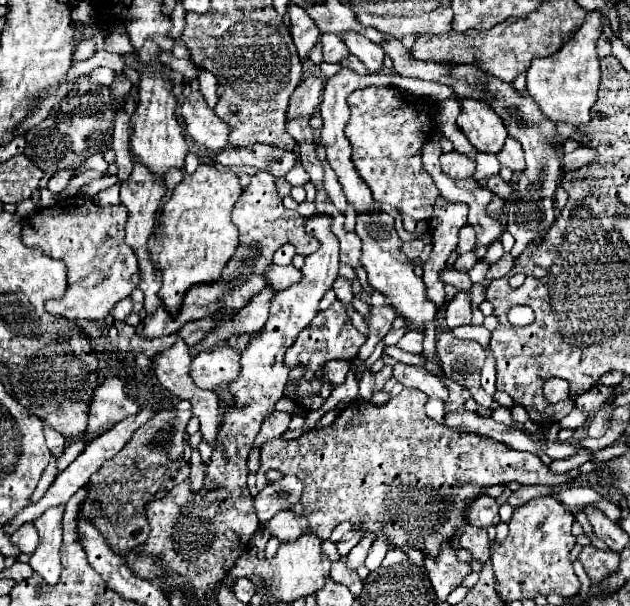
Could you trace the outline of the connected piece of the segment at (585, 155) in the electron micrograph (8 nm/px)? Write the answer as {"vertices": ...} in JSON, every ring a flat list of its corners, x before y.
{"vertices":[[576,148,574,152,570,152,570,154,564,156,562,168,564,168,564,172,570,172,574,168,580,168,580,166,588,164,594,158,596,158,596,152,592,148]]}

